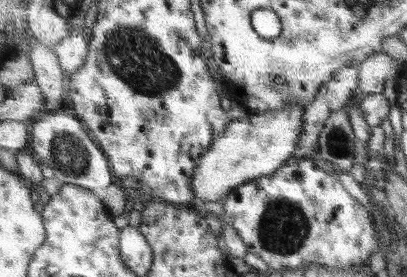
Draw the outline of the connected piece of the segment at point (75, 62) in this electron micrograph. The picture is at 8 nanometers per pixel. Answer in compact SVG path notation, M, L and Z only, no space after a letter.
M79 27L73 31L70 37L64 38L56 51L60 56L66 74L73 76L81 70L90 55L90 41L87 38L87 27Z

